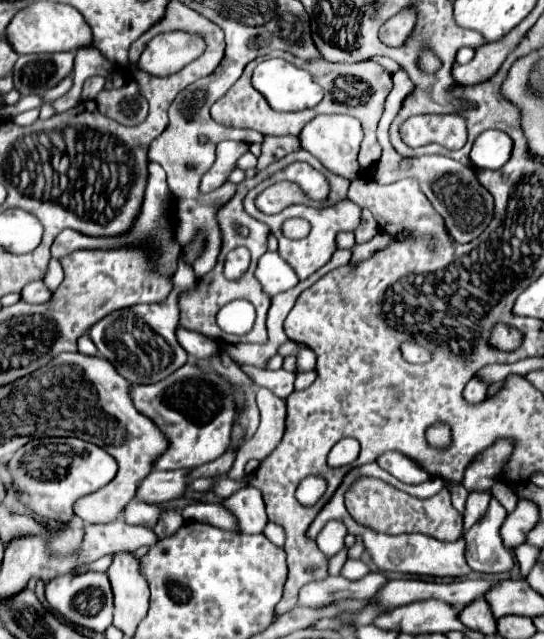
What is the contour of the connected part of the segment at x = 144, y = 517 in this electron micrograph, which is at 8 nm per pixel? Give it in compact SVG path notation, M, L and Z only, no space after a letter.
M131 501L125 511L123 511L123 519L129 525L143 525L153 529L153 525L157 525L157 517L161 517L161 509L165 509L163 505L149 505L149 503L141 503L141 501Z

